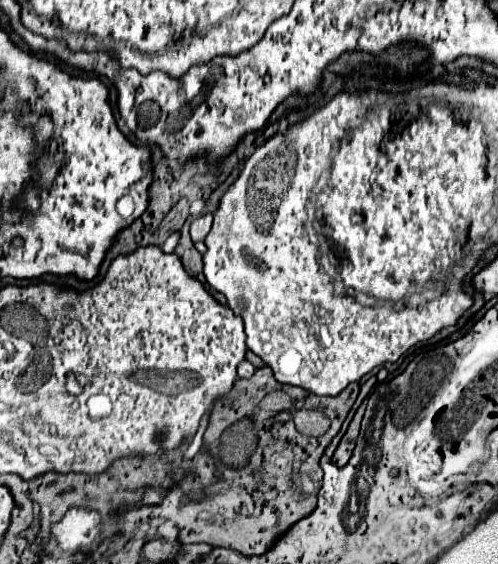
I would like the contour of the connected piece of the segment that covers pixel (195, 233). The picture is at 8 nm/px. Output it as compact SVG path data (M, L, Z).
M203 214L191 224L191 240L193 242L203 242L205 236L209 234L209 228L213 224L213 214Z

